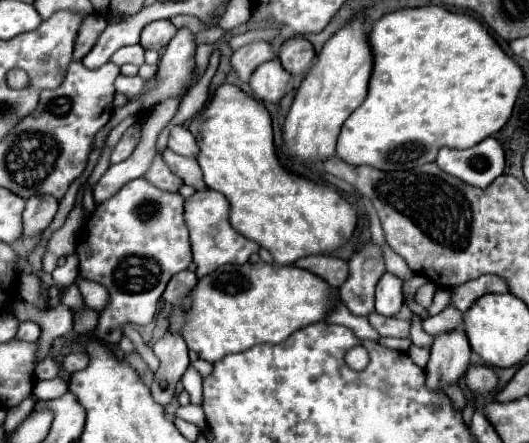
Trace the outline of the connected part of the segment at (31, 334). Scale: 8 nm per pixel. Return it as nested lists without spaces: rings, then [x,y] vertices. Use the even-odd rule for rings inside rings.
[[[24,321],[24,323],[20,323],[16,337],[22,341],[38,341],[40,339],[40,327],[34,321]]]

